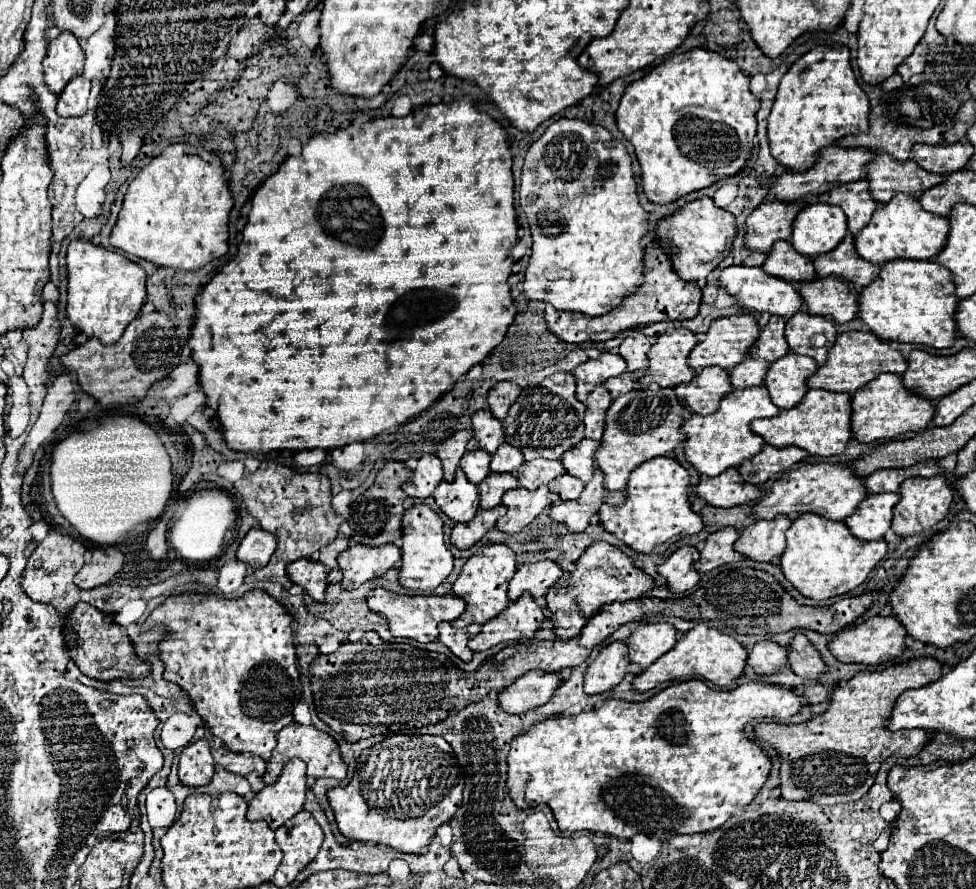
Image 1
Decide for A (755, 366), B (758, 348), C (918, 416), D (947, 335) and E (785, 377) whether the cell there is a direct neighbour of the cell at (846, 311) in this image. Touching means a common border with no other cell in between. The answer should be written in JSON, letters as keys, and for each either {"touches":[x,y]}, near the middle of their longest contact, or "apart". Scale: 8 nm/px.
{"A":"apart","B":"apart","C":"apart","D":{"touches":[856,304]},"E":"apart"}

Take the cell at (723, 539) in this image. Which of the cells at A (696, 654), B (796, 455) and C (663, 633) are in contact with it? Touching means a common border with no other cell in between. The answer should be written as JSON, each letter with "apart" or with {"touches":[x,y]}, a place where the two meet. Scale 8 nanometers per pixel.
{"A":"apart","B":"apart","C":"apart"}

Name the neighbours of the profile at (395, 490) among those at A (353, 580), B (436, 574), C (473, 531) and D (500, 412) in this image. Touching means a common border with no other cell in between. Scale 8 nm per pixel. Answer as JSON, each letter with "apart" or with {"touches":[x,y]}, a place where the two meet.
{"A":{"touches":[375,545]},"B":{"touches":[401,526]},"C":"apart","D":"apart"}

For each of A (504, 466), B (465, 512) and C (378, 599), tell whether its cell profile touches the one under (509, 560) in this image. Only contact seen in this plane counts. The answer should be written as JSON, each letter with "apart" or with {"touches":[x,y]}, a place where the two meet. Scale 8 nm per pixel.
{"A":"apart","B":"apart","C":{"touches":[464,604]}}

